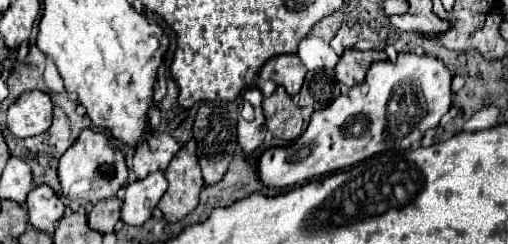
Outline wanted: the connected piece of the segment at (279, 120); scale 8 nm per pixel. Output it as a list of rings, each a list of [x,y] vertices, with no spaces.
[[[277,87],[275,93],[263,101],[263,115],[267,129],[275,139],[295,141],[303,133],[301,109],[283,87]]]

